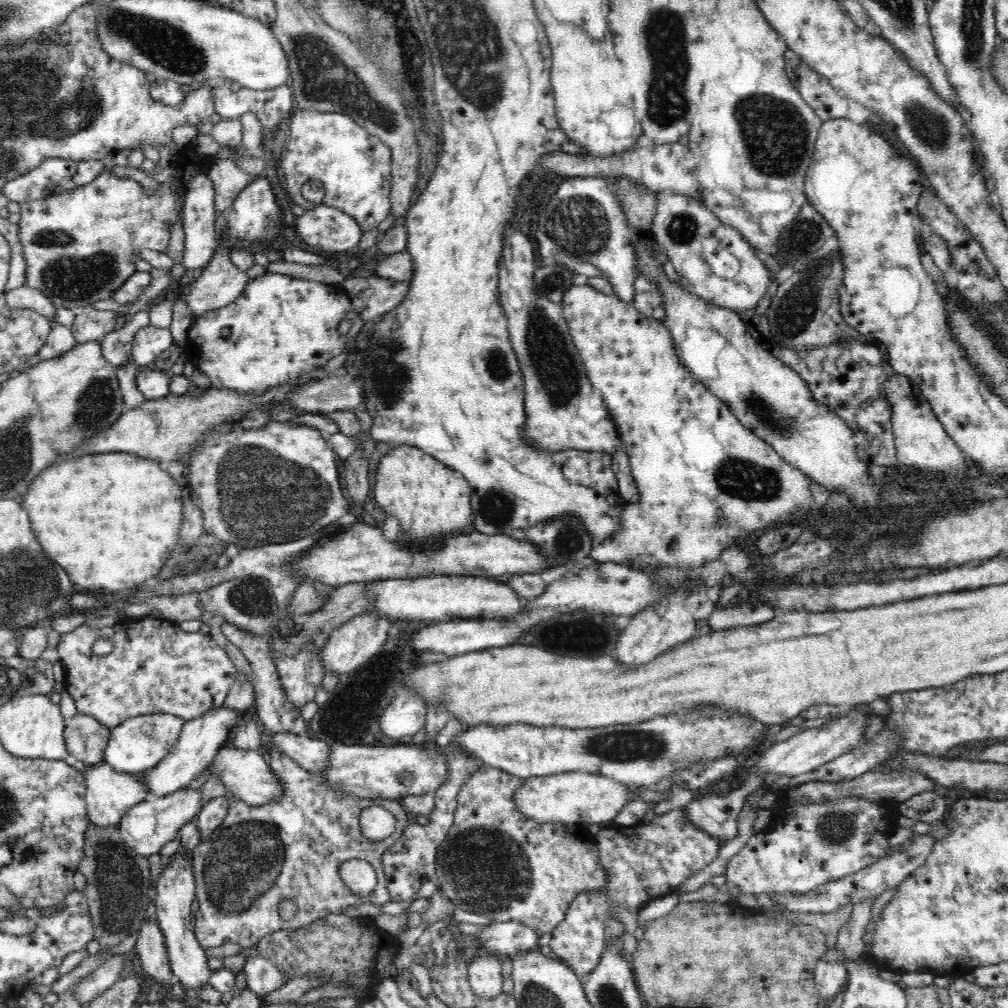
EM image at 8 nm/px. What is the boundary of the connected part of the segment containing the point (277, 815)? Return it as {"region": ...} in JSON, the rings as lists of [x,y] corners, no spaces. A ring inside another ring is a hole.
{"region":[[[267,750],[266,754],[272,772],[281,782],[282,792],[279,797],[255,807],[247,806],[236,796],[230,799],[229,809],[222,824],[192,851],[196,879],[195,899],[200,903],[200,909],[196,913],[195,932],[196,939],[204,950],[222,946],[227,942],[238,944],[244,949],[255,947],[268,934],[309,926],[316,920],[342,912],[348,906],[370,902],[380,907],[391,901],[382,860],[383,854],[400,840],[404,828],[409,824],[404,807],[396,800],[383,797],[350,796],[339,788],[325,784],[321,774],[304,770],[279,750]],[[369,806],[386,808],[396,817],[394,834],[382,842],[372,842],[362,834],[359,818],[362,810]],[[352,859],[366,860],[375,869],[377,886],[367,896],[356,896],[340,879],[340,864]],[[285,898],[298,907],[298,912],[292,920],[282,920],[278,913],[279,904]]]}

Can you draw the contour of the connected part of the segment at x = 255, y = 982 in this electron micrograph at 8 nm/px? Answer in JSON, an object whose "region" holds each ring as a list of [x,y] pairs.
{"region":[[[255,954],[246,959],[243,972],[246,974],[247,988],[260,998],[288,982],[285,972],[282,972],[270,959]]]}

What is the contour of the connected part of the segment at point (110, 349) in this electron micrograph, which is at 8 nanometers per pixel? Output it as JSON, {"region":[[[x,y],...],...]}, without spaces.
{"region":[[[149,309],[137,312],[130,322],[108,332],[101,339],[104,358],[114,367],[126,364],[131,358],[132,341],[140,328],[150,325]]]}

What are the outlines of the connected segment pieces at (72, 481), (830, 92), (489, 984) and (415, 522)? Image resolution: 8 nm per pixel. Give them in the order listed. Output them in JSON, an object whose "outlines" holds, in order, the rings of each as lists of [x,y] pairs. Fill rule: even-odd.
{"outlines":[[[[110,452],[110,454],[92,454],[92,456],[82,456],[82,458],[74,458],[70,462],[60,462],[54,464],[50,468],[46,468],[30,486],[30,490],[24,496],[24,504],[22,508],[26,510],[29,515],[29,520],[32,522],[32,530],[38,538],[38,542],[42,544],[44,552],[58,562],[68,574],[70,580],[78,586],[79,589],[88,589],[91,591],[102,588],[103,592],[120,592],[125,588],[136,588],[140,582],[156,576],[160,572],[160,568],[164,566],[164,562],[168,560],[170,552],[174,550],[176,542],[178,542],[178,534],[180,534],[180,524],[182,524],[182,502],[183,498],[180,496],[180,488],[174,484],[174,479],[160,469],[158,462],[152,460],[144,460],[140,456],[130,455],[127,453]]],[[[789,49],[785,54],[785,71],[802,98],[823,121],[845,118],[849,107],[846,96]]],[[[493,954],[478,955],[467,967],[469,983],[476,996],[491,1000],[502,993],[502,957]]],[[[400,445],[395,447],[396,448],[392,448],[392,450],[390,451],[385,449],[386,454],[384,454],[384,457],[381,459],[378,465],[379,467],[377,468],[374,493],[376,502],[383,508],[385,514],[392,514],[394,518],[398,519],[398,522],[400,523],[400,529],[404,530],[404,540],[408,540],[408,542],[414,542],[413,544],[416,544],[416,542],[424,543],[425,541],[434,541],[441,539],[443,541],[446,538],[452,537],[455,533],[462,534],[464,532],[470,531],[472,524],[472,503],[470,500],[470,496],[473,492],[471,491],[471,486],[465,479],[465,476],[461,475],[460,472],[456,472],[455,470],[442,465],[432,456],[426,455],[426,453],[421,452],[420,449],[416,447],[412,447],[411,445]]]]}

